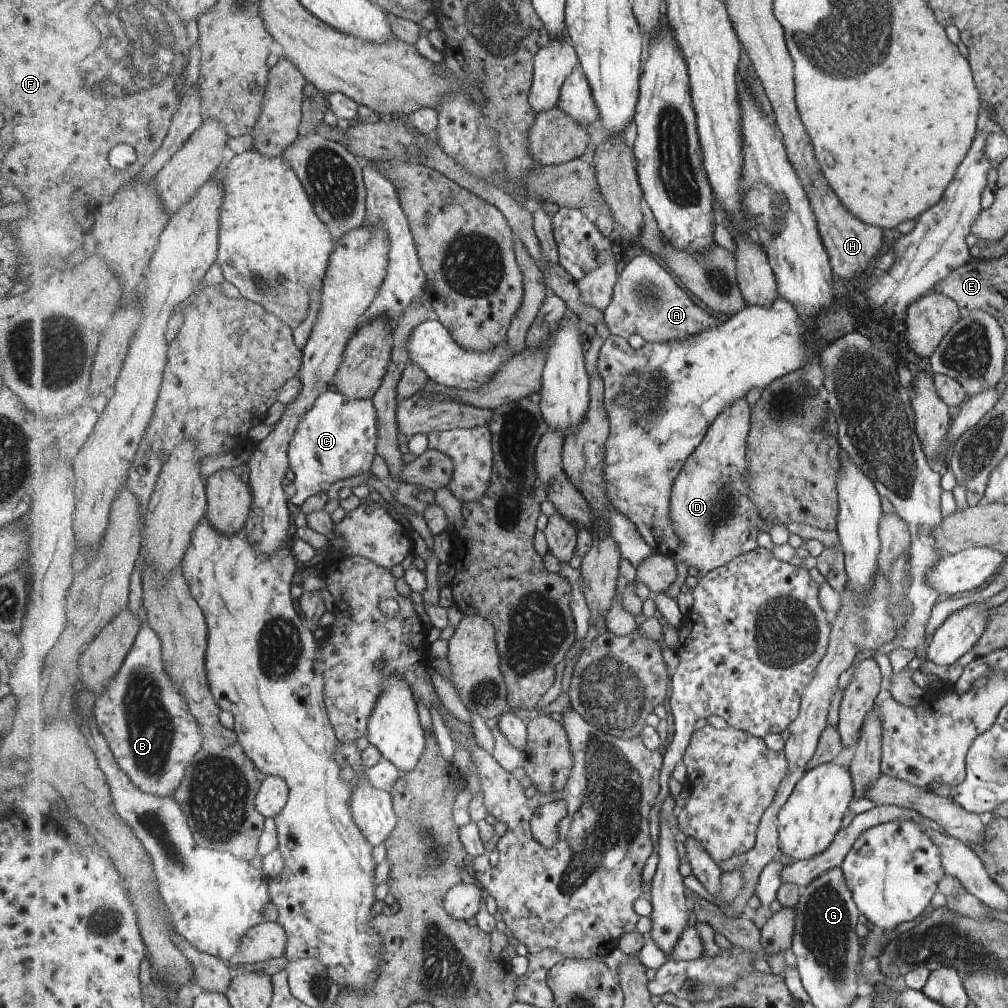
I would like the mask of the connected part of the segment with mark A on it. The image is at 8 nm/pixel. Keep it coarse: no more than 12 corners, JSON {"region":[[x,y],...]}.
{"region":[[644,251],[604,310],[611,335],[688,339],[724,323]]}

